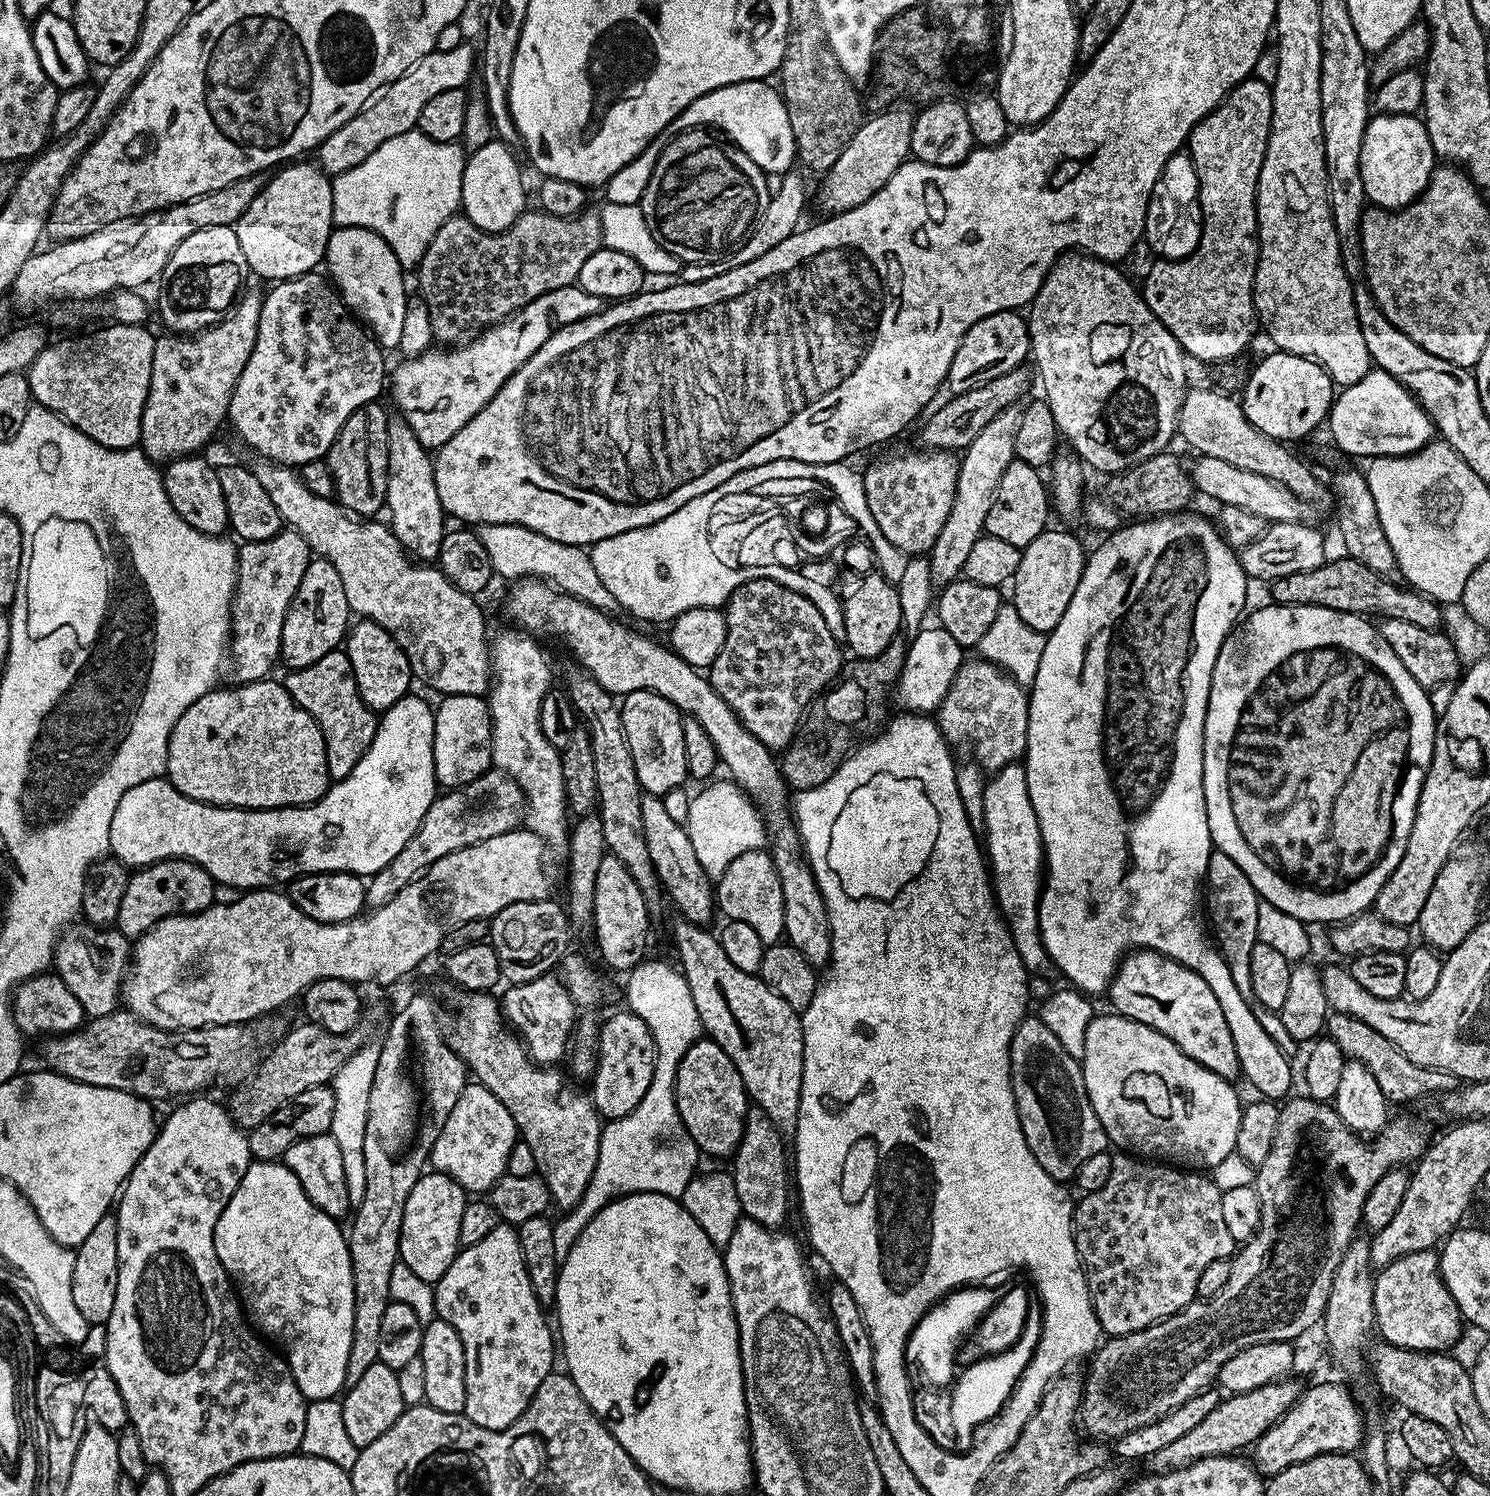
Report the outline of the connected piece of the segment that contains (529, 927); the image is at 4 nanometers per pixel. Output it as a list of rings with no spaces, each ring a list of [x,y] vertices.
[[[556,898],[523,900],[514,902],[490,920],[490,943],[498,954],[501,977],[509,985],[530,982],[539,976],[547,976],[569,955],[568,928],[570,921],[563,903]]]

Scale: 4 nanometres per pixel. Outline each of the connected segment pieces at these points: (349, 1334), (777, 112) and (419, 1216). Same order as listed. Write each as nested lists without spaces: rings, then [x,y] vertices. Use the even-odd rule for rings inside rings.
[[[257,1160],[249,1163],[242,1182],[238,1182],[238,1190],[234,1190],[234,1198],[230,1198],[226,1210],[222,1210],[222,1218],[218,1218],[218,1222],[214,1226],[214,1250],[218,1254],[218,1262],[222,1262],[222,1266],[228,1271],[228,1278],[232,1281],[238,1293],[238,1299],[247,1319],[265,1337],[273,1336],[281,1344],[279,1347],[282,1349],[282,1355],[288,1361],[290,1370],[294,1374],[294,1382],[298,1382],[298,1390],[302,1390],[305,1401],[308,1402],[331,1400],[339,1397],[345,1391],[346,1362],[350,1362],[350,1346],[354,1338],[354,1314],[356,1313],[354,1274],[352,1273],[345,1229],[343,1227],[340,1229],[336,1224],[339,1224],[337,1217],[326,1214],[318,1206],[314,1206],[314,1202],[310,1202],[310,1198],[306,1198],[306,1190],[302,1190],[302,1182],[298,1182],[298,1178],[283,1162]]]
[[[768,80],[738,82],[722,86],[718,90],[710,90],[710,94],[702,94],[702,98],[694,98],[694,102],[690,102],[690,106],[682,110],[682,114],[674,117],[646,146],[646,150],[638,154],[638,158],[626,162],[626,166],[622,166],[622,170],[618,170],[618,174],[614,174],[614,178],[610,178],[607,184],[603,185],[603,199],[609,204],[639,204],[650,182],[650,174],[654,174],[654,166],[666,146],[677,132],[687,132],[690,128],[721,128],[725,132],[723,135],[737,148],[742,149],[750,158],[750,162],[754,162],[766,174],[787,174],[793,171],[798,159],[794,132],[790,126],[790,114],[787,113],[781,89],[776,86],[771,88],[770,85]]]
[[[435,1170],[421,1176],[414,1190],[410,1190],[410,1198],[406,1198],[400,1231],[399,1263],[405,1269],[414,1270],[414,1274],[418,1274],[418,1278],[430,1286],[436,1285],[442,1274],[450,1270],[457,1252],[461,1249],[458,1230],[462,1226],[465,1203],[466,1193],[463,1186],[445,1172]]]

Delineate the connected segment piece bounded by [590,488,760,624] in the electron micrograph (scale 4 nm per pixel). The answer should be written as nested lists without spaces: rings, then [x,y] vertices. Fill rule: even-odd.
[[[717,488],[686,502],[686,506],[650,526],[626,530],[591,545],[590,557],[594,562],[594,570],[598,570],[598,578],[602,578],[606,590],[618,598],[625,613],[633,612],[638,619],[653,620],[656,624],[663,620],[671,622],[678,614],[691,608],[720,608],[727,605],[733,592],[747,580],[760,580],[760,572],[736,572],[736,568],[724,568],[724,564],[712,556],[712,548],[708,548],[708,536],[704,536],[704,520],[708,520],[708,508],[712,508],[712,500],[716,500],[716,496],[720,496]]]

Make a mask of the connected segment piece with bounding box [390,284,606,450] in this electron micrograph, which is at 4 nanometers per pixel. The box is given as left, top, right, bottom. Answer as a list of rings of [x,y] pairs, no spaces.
[[[568,284],[564,288],[550,290],[550,294],[534,298],[534,302],[527,304],[521,312],[516,312],[500,324],[483,329],[459,346],[433,346],[420,356],[401,359],[401,364],[390,372],[390,392],[392,388],[395,411],[403,416],[410,430],[414,430],[418,442],[422,442],[424,448],[439,450],[446,442],[450,442],[450,438],[454,438],[454,434],[458,434],[458,430],[462,430],[462,426],[466,426],[466,422],[470,422],[470,418],[477,416],[492,401],[494,394],[498,394],[505,382],[539,350],[542,342],[549,340],[559,328],[598,314],[604,307],[606,302],[601,296],[590,294],[576,284]]]

